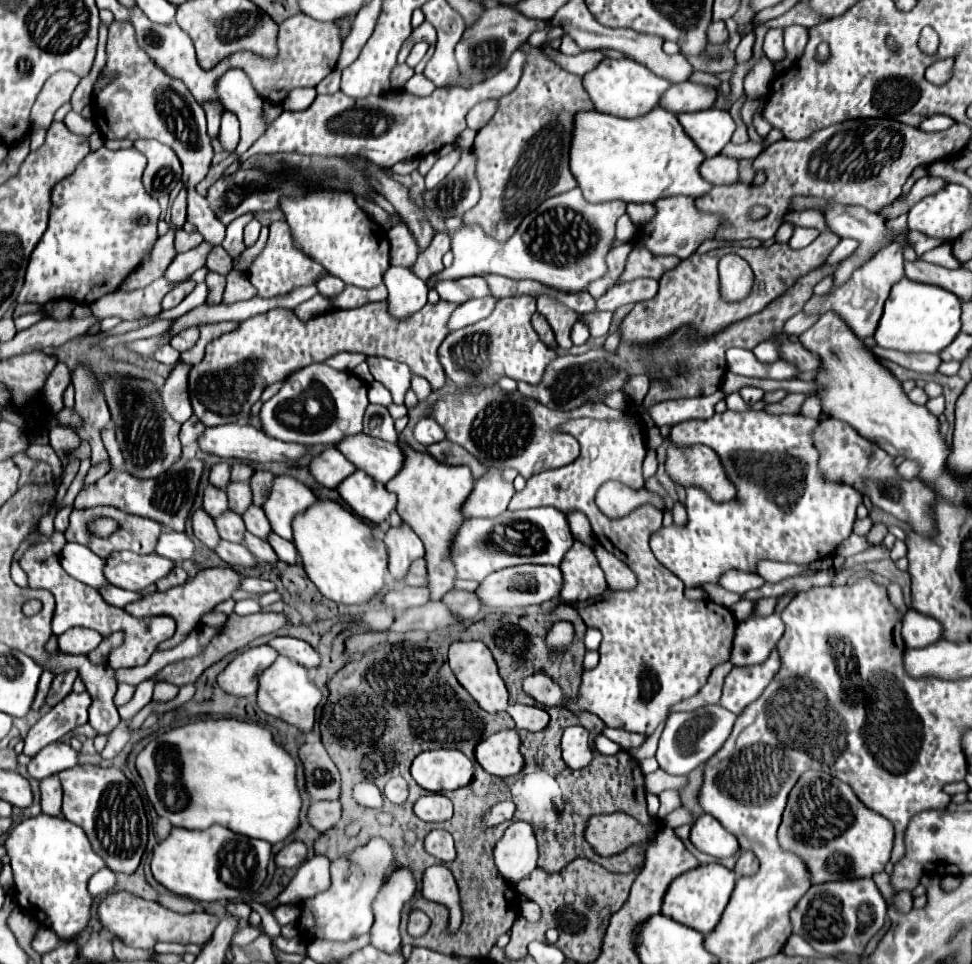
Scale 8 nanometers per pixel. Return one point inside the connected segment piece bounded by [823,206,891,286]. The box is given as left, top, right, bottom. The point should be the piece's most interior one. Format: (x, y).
(868, 228)

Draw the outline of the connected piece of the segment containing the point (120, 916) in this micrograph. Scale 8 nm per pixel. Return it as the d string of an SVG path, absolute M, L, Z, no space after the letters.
M115 892L109 894L101 906L99 906L99 918L103 926L119 936L125 944L135 948L153 948L157 942L179 942L179 944L205 944L215 926L217 916L207 912L193 912L193 914L177 914L167 908L163 908L157 902L147 902L137 896L131 896L129 892Z

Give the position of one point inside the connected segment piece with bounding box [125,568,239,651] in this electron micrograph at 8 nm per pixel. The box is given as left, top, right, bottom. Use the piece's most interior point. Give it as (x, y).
(186, 604)

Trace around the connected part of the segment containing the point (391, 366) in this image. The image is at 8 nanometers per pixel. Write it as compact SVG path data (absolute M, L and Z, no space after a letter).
M367 358L369 370L377 382L381 382L391 394L395 404L403 404L405 392L411 384L411 368L407 364L393 362L389 358Z

